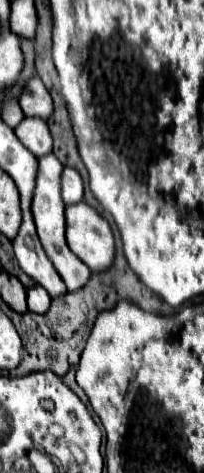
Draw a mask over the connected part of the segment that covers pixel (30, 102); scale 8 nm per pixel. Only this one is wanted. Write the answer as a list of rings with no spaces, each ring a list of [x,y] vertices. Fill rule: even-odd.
[[[35,75],[25,83],[25,89],[19,95],[19,105],[25,117],[41,117],[47,119],[53,113],[53,101],[43,81]]]

